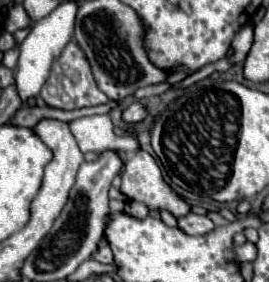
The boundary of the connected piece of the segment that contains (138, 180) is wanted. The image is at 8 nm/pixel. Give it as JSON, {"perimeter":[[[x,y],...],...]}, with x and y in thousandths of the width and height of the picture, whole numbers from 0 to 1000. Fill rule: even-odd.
{"perimeter":[[[517,532],[465,574],[450,667],[457,695],[494,716],[524,716],[554,738],[554,766],[591,766],[591,745],[636,752],[651,773],[695,766],[710,730],[613,645],[584,567]]]}

